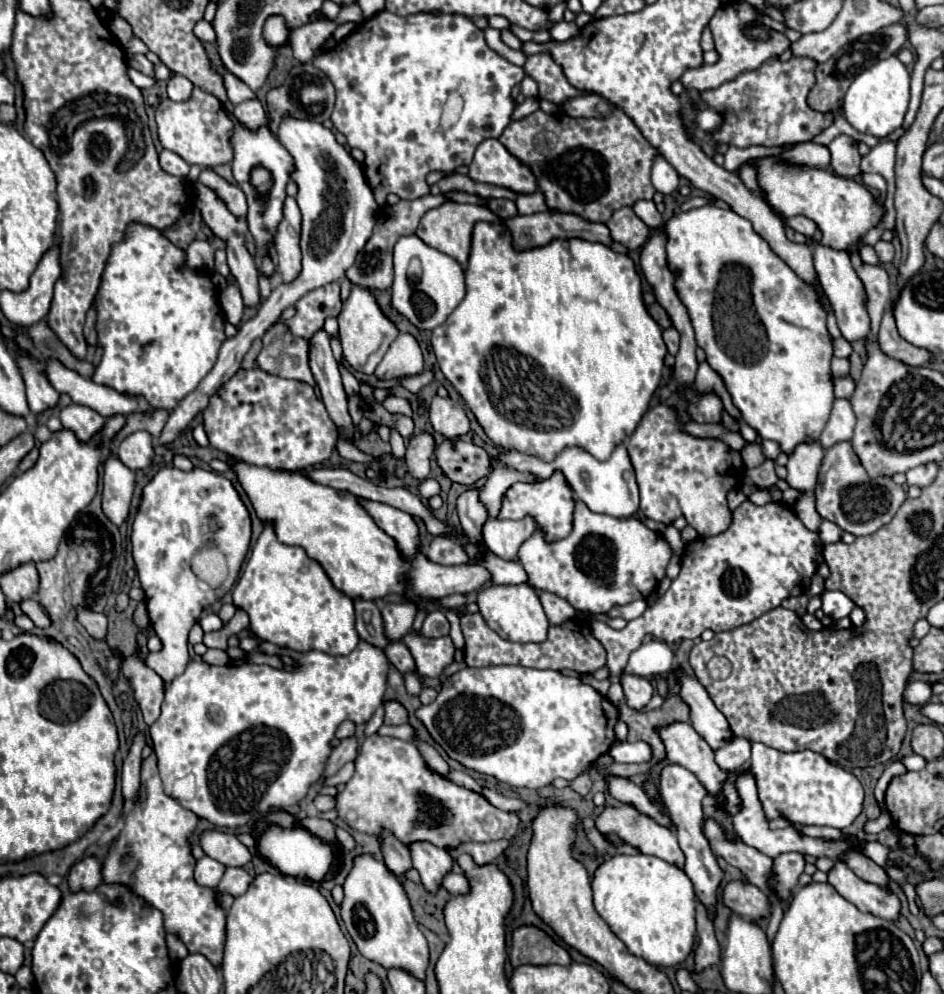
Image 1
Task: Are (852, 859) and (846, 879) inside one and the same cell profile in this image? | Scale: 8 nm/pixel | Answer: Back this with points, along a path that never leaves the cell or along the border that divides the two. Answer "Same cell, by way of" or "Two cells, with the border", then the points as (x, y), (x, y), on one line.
Two cells, with the border (840, 860), (845, 861), (863, 881), (874, 883), (879, 887), (883, 887), (883, 889), (891, 889)

